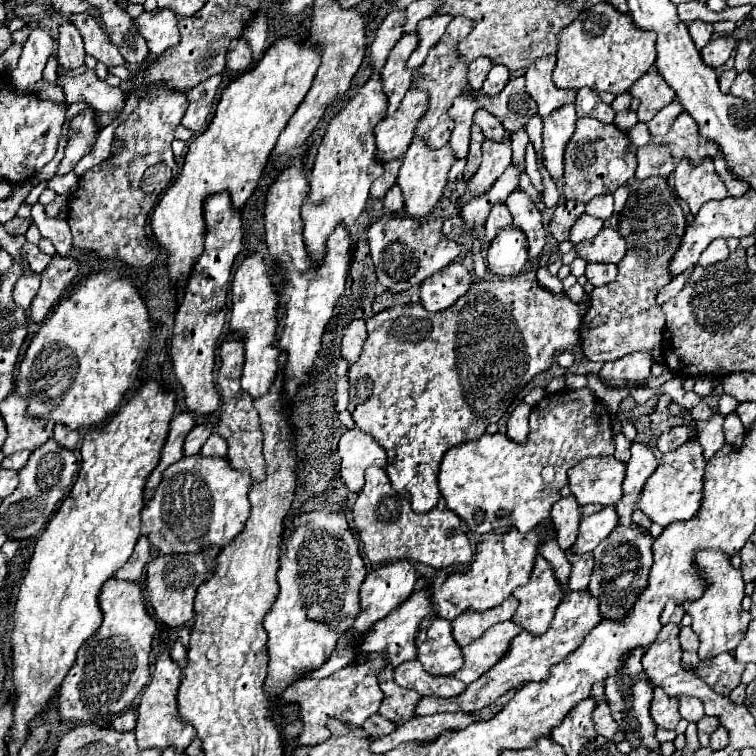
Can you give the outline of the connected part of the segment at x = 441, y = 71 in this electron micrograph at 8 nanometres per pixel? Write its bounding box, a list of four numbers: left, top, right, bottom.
[412,17,472,149]

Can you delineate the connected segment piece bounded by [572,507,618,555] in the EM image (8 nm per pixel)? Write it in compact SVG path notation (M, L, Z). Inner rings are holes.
M604 507L600 513L582 517L580 533L578 533L576 543L572 545L572 551L576 555L594 551L594 547L610 535L610 531L616 527L616 523L618 523L618 515L616 515L614 507Z

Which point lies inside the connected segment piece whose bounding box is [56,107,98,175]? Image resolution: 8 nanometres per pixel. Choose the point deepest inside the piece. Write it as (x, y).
(82, 132)

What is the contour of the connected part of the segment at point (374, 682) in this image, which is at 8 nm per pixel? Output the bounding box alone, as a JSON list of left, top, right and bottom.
[278,657,386,749]

